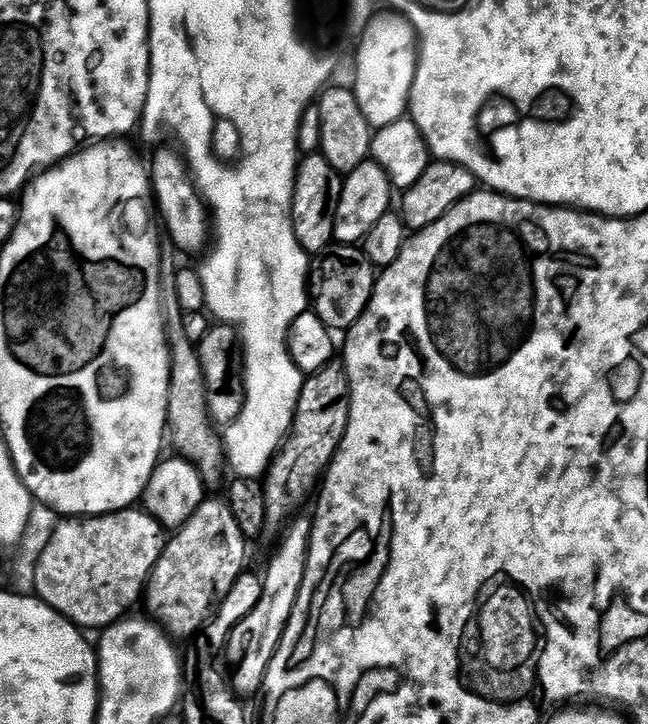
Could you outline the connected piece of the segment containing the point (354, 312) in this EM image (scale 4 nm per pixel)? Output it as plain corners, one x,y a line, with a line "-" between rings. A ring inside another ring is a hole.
333,243
311,261
308,270
308,298
311,311
336,334
348,329
362,318
370,298
374,294
378,270
366,258
363,247

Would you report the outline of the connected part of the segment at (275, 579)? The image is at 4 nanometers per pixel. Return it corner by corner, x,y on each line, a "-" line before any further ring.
297,515
287,525
289,528
285,530
276,553
268,560
268,569
262,572
264,589
262,598
258,598
258,606
254,606
254,610
250,610
250,614
246,614
246,618
234,626
228,639
226,663
230,669
230,683
232,691
241,698
252,696
255,692
257,695
263,689
266,670
292,617
308,561
308,543
312,537
312,520
302,515

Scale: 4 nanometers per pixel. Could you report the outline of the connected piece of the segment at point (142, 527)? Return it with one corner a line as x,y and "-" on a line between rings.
139,507
124,508
105,516
64,518
57,523
36,564
34,592
58,614
81,630
103,630
115,624
136,603
141,603
158,558
162,558
166,543
166,529
150,513

